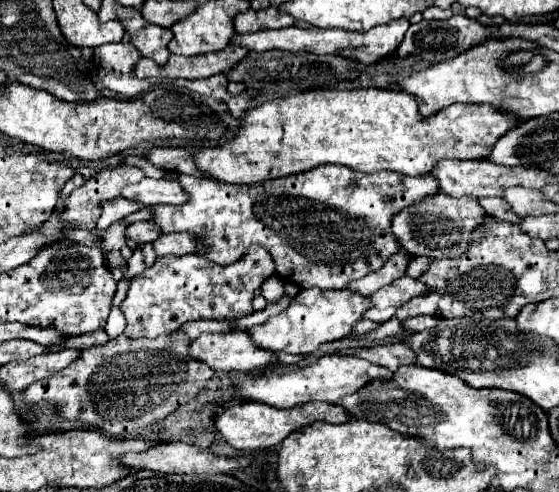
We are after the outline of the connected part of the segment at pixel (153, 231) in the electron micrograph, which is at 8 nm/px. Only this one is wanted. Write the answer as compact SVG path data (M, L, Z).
M154 221L132 223L132 225L128 225L128 231L126 231L126 237L134 239L136 243L148 243L148 241L154 241L158 235L162 235L162 231L160 231L158 225L154 225Z

